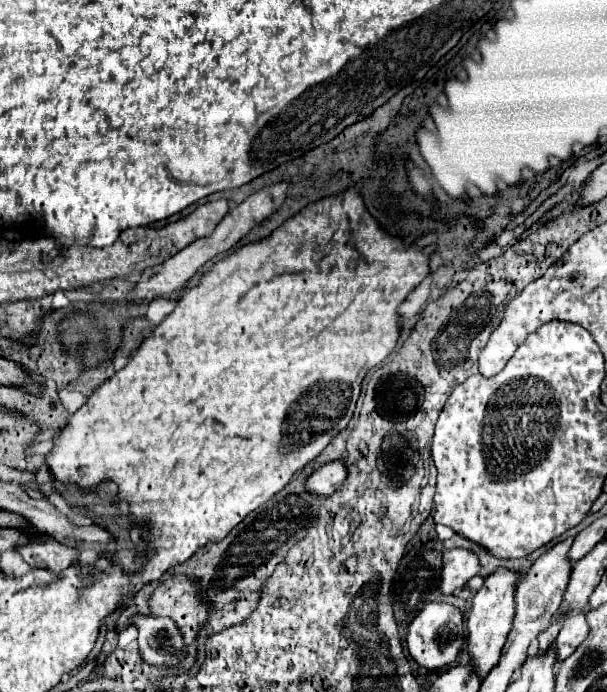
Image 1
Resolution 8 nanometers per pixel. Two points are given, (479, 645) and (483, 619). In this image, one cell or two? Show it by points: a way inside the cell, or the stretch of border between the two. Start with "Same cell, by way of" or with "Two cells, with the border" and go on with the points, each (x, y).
Same cell, by way of (481, 632)

